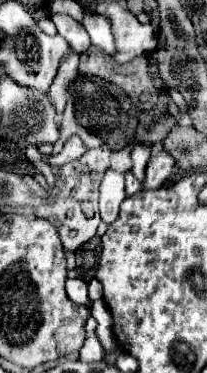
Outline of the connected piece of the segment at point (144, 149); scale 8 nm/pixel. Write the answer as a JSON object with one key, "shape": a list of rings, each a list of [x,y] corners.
{"shape":[[[143,143],[131,145],[131,161],[133,161],[131,171],[139,181],[143,181],[143,177],[145,177],[145,165],[149,161],[149,155],[151,155],[151,147],[147,143],[145,145]]]}

